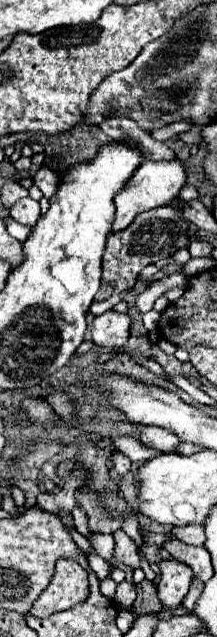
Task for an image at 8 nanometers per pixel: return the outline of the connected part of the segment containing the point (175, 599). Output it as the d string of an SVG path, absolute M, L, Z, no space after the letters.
M166 559L160 561L160 583L158 583L158 599L164 603L168 609L180 607L182 599L186 597L190 589L190 581L194 579L192 567L178 559Z

